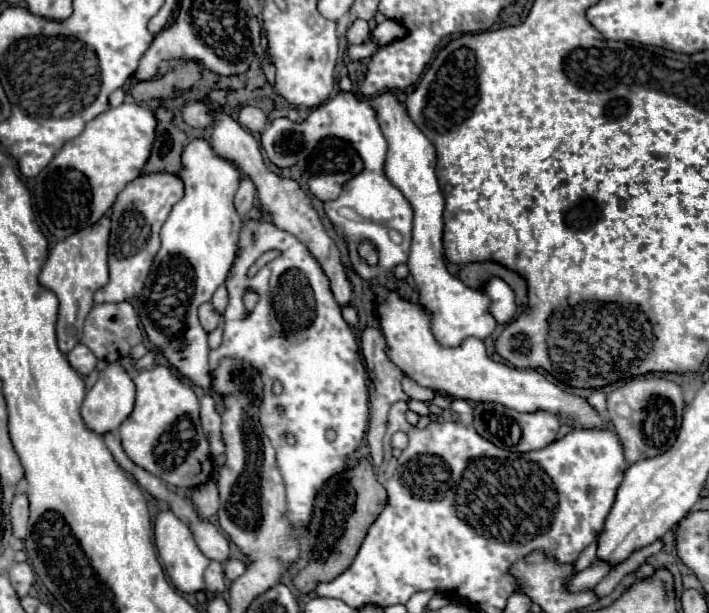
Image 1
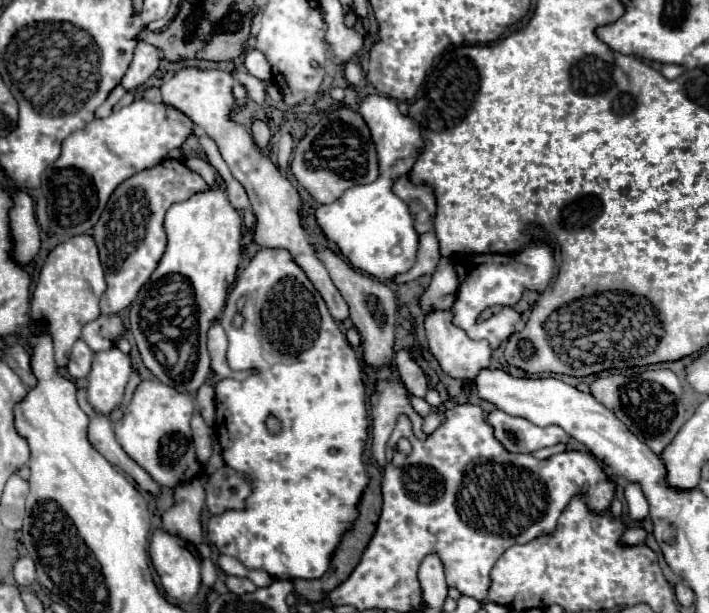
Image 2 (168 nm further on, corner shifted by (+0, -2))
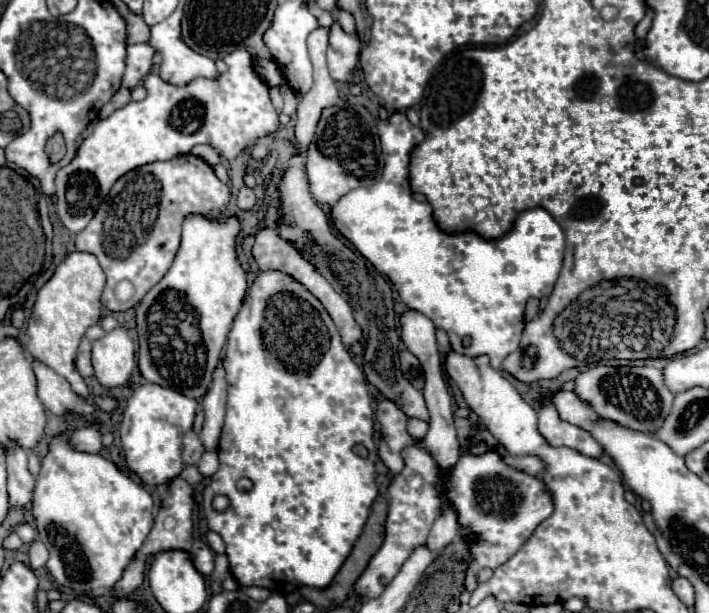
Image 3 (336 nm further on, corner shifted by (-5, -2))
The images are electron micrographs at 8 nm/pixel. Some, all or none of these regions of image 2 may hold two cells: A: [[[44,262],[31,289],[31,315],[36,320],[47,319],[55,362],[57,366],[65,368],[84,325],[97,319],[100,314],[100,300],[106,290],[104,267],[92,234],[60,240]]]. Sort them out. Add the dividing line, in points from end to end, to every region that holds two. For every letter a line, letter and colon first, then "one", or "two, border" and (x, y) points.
A: one

